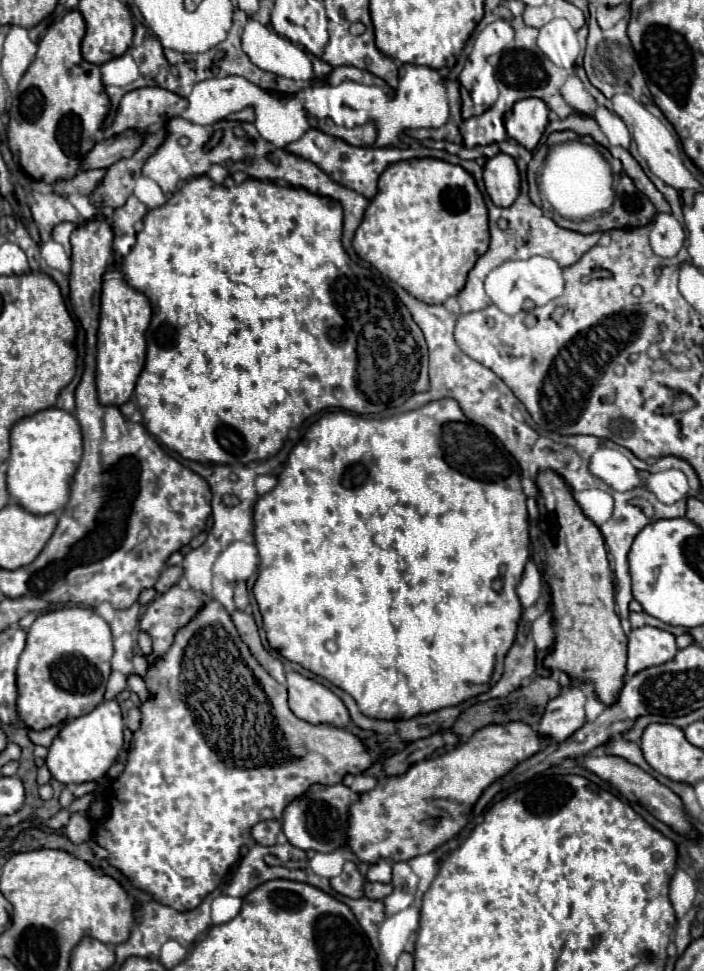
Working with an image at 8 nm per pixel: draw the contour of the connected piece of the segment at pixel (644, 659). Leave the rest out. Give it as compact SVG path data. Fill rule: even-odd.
M642 626L634 628L628 634L628 664L626 672L628 676L634 676L636 672L664 664L674 658L676 654L676 640L670 632L652 628L652 626Z

